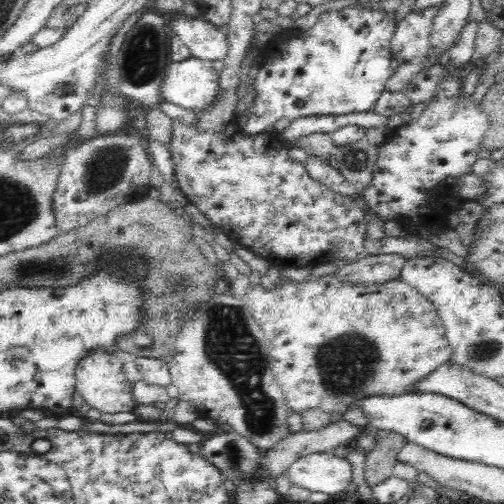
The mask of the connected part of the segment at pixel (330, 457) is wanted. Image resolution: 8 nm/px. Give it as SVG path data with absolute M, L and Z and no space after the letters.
M332 452L308 454L298 458L286 468L284 474L291 485L300 486L310 492L324 492L338 498L351 480L351 464Z

